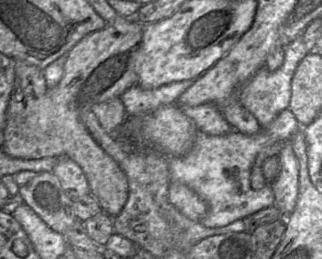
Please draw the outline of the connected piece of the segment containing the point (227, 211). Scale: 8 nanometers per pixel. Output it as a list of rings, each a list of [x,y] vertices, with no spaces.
[[[285,109],[266,127],[262,127],[256,134],[244,134],[231,130],[229,133],[219,136],[209,135],[198,131],[192,149],[182,157],[168,156],[168,168],[170,182],[180,182],[195,191],[208,205],[206,216],[200,221],[204,227],[219,228],[226,226],[239,218],[246,218],[253,213],[275,204],[272,184],[266,185],[260,190],[252,189],[250,185],[251,168],[258,153],[274,142],[285,142],[300,130],[302,125],[298,122],[294,114]]]

